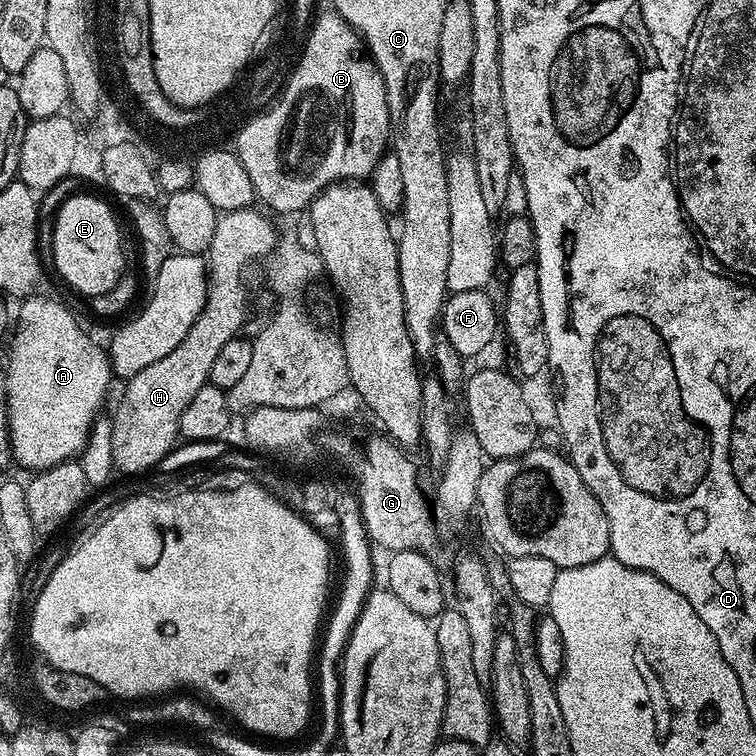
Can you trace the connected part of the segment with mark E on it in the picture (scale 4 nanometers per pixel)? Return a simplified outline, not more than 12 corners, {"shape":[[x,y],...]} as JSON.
{"shape":[[72,196],[52,232],[57,274],[85,298],[125,275],[106,201]]}

